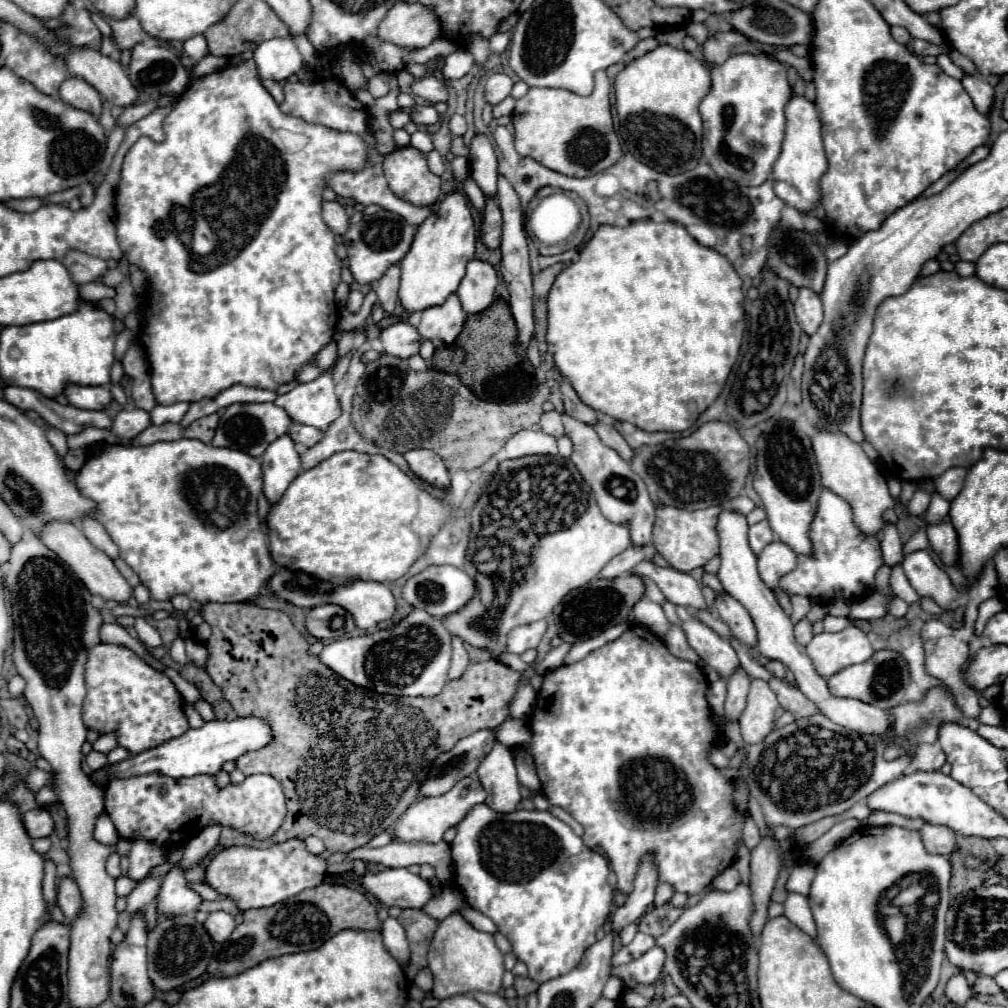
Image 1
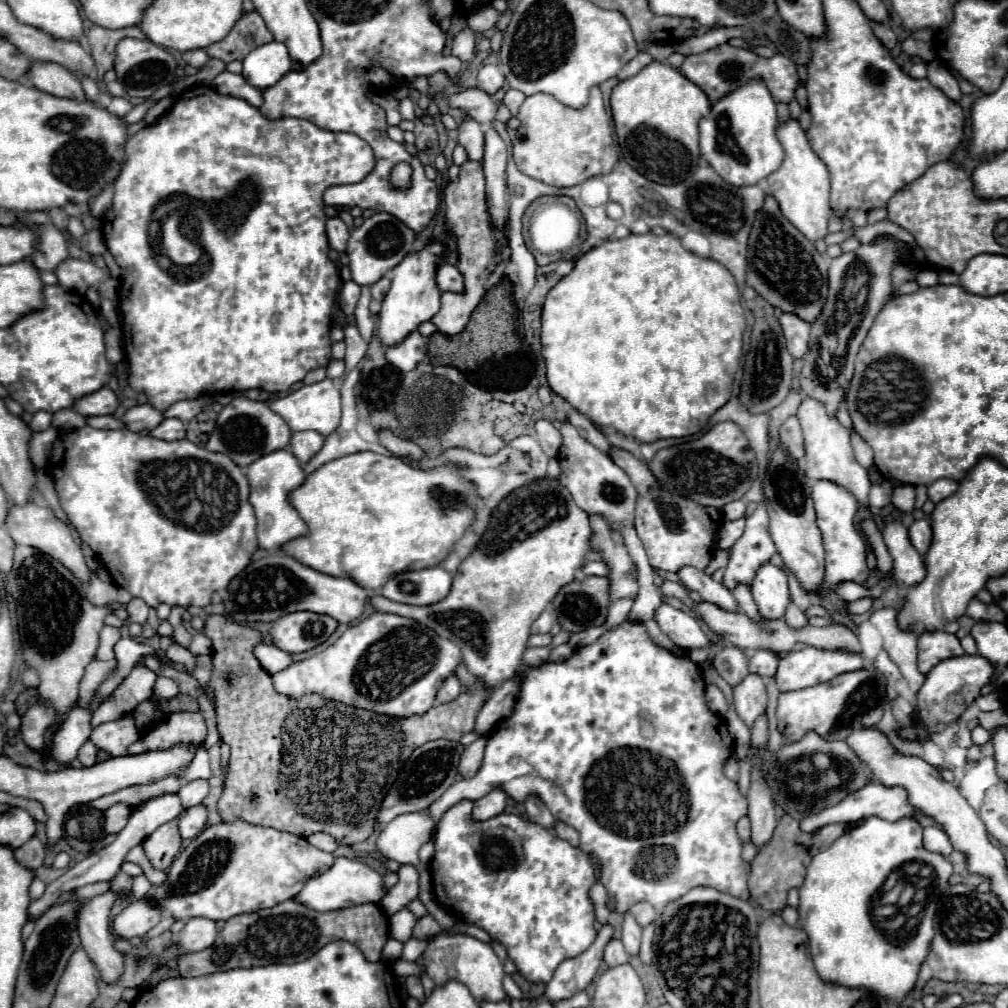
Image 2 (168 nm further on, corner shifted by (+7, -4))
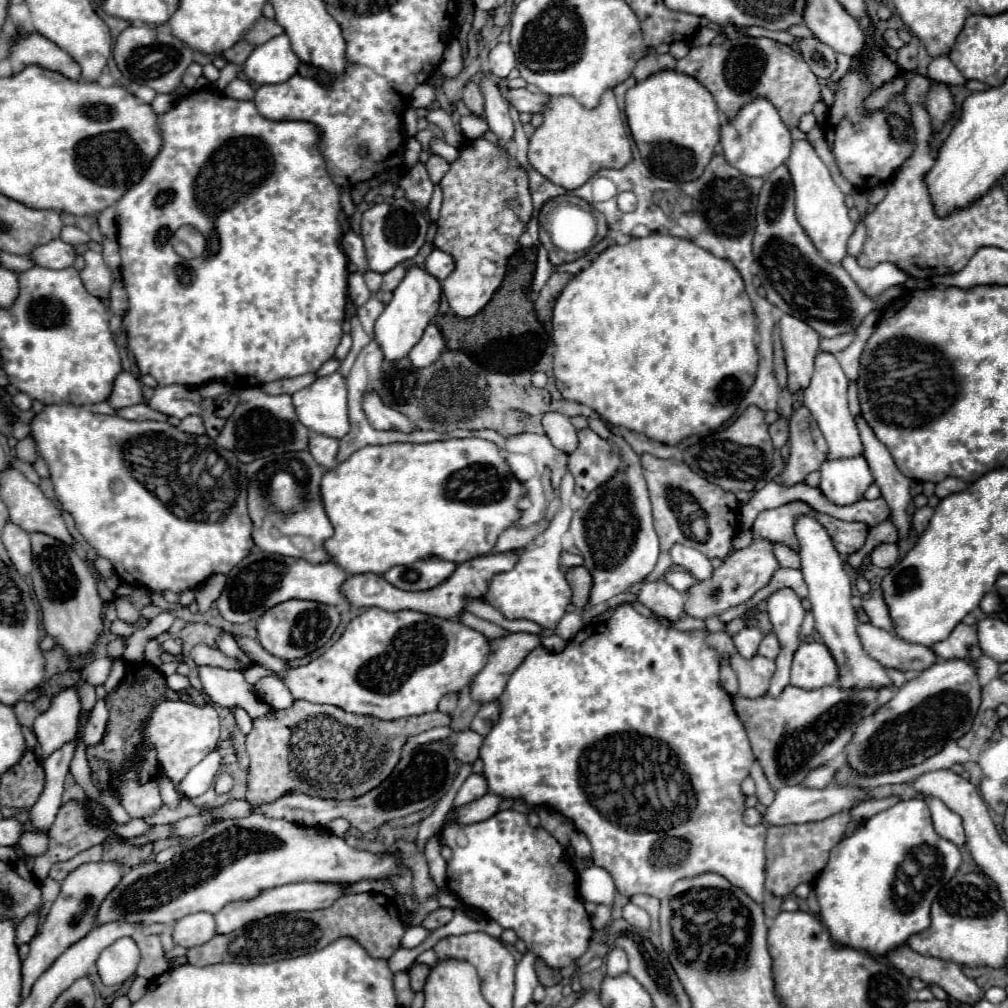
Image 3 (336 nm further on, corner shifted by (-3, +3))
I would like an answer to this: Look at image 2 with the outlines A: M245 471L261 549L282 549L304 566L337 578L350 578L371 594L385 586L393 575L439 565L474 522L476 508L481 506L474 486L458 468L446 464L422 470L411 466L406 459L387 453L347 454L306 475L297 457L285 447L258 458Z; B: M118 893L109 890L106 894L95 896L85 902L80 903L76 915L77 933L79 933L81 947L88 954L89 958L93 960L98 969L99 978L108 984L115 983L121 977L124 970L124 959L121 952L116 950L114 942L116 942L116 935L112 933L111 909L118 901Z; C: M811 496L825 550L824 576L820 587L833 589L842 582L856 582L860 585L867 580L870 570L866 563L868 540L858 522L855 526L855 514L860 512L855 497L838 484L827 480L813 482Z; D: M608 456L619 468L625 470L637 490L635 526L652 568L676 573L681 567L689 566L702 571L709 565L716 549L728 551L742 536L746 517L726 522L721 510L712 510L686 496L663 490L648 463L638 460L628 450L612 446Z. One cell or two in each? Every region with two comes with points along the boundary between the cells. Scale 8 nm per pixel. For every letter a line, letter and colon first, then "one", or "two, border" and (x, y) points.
A: two, border (306, 475), (287, 495), (287, 500), (306, 525), (307, 532), (289, 539), (282, 548)
B: one
C: one
D: two, border (723, 520), (717, 531), (716, 548)

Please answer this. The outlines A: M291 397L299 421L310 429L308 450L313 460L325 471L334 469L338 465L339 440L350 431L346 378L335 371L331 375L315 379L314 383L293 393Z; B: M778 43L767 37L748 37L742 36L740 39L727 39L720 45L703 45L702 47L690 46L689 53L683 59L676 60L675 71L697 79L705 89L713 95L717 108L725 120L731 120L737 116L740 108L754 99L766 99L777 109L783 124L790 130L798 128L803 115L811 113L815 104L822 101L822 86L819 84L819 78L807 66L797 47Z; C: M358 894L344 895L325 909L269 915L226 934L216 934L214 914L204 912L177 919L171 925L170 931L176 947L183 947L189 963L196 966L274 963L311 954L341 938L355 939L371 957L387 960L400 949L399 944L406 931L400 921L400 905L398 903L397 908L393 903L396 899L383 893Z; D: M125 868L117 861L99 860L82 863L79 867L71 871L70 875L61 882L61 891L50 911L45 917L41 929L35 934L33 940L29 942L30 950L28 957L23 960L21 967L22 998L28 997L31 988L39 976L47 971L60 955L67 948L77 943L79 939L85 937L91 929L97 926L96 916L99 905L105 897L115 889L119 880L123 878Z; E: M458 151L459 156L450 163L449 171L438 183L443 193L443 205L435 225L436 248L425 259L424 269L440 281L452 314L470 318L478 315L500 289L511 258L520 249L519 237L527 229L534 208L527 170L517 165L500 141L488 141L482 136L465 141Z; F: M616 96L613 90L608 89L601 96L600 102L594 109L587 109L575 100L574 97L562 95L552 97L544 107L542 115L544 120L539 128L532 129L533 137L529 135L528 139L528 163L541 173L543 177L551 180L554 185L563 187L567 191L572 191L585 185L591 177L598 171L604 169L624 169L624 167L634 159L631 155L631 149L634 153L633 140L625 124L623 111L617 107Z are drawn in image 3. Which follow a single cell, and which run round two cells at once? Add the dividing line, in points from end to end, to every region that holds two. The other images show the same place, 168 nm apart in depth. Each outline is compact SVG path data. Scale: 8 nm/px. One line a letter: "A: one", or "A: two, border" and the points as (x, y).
A: two, border (311, 433), (330, 435), (338, 440)
B: one
C: two, border (216, 934), (205, 942), (184, 951)
D: one
E: two, border (436, 248), (444, 250), (454, 263), (453, 269), (441, 282)
F: one

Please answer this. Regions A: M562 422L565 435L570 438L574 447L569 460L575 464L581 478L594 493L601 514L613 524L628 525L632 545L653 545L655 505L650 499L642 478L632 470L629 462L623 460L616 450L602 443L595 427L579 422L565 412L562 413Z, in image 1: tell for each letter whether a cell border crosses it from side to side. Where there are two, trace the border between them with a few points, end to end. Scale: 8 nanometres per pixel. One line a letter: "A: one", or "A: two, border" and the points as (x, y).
A: one

